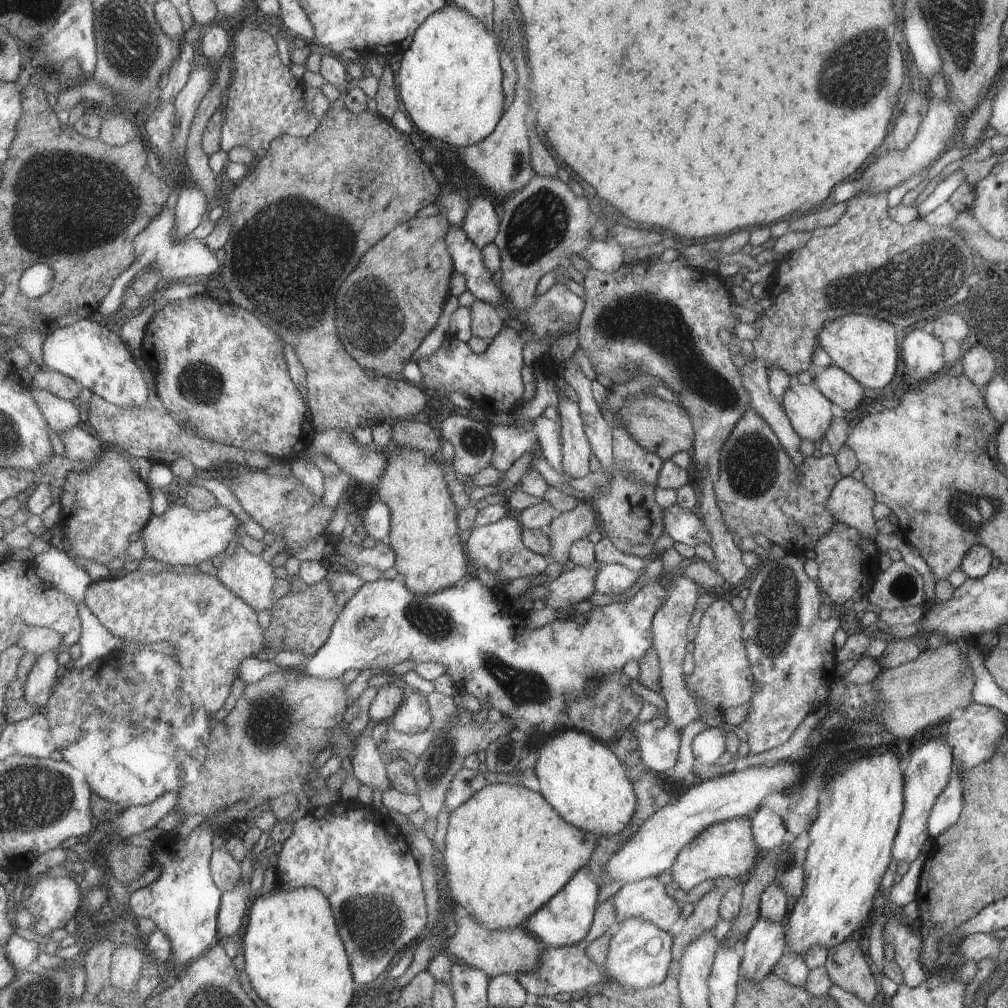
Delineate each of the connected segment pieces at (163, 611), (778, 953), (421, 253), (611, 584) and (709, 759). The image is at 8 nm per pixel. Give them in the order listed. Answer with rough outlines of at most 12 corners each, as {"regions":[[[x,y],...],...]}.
{"regions":[[[137,570],[89,588],[105,628],[169,642],[209,714],[267,646],[219,576]],[[759,916],[741,978],[761,982],[785,952],[783,924]],[[443,214],[397,226],[339,290],[339,334],[401,378],[457,272]],[[601,564],[597,592],[625,596],[639,576],[619,564]],[[707,728],[693,740],[701,766],[717,766],[733,736]]]}

